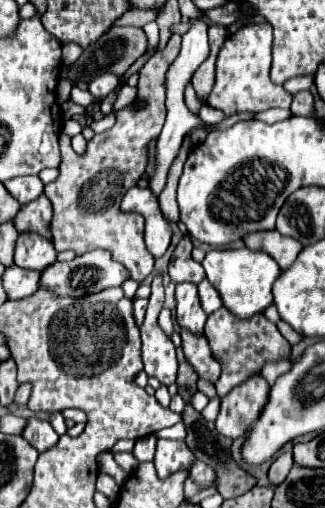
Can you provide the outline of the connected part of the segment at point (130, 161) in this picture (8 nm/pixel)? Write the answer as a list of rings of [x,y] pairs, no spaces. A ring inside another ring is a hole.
[[[173,34],[167,46],[155,52],[139,70],[137,100],[123,110],[115,112],[117,122],[111,130],[95,134],[87,144],[83,156],[75,154],[67,134],[61,134],[61,166],[59,178],[45,186],[45,196],[53,204],[51,232],[55,240],[55,250],[73,250],[85,254],[89,250],[109,250],[117,262],[121,262],[133,280],[143,282],[153,272],[155,258],[149,254],[143,242],[145,218],[137,212],[121,212],[121,198],[129,188],[133,188],[147,168],[147,148],[149,142],[161,134],[165,124],[165,72],[169,64],[177,58],[181,48],[181,36]],[[141,102],[143,106],[135,106]]]

